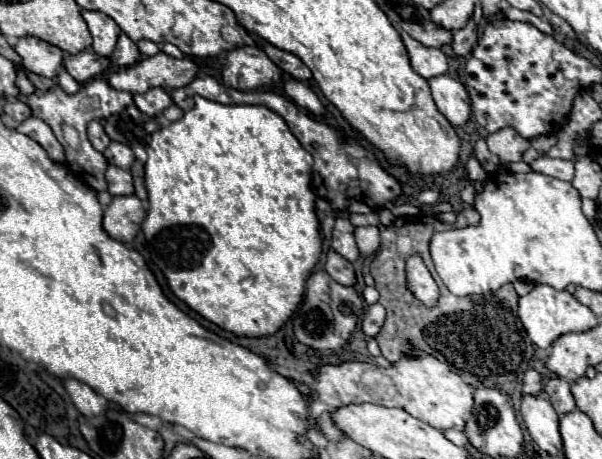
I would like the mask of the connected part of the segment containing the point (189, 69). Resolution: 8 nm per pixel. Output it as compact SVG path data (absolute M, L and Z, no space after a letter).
M158 52L156 56L138 60L134 66L114 70L108 76L108 84L114 90L124 90L130 94L146 92L148 88L174 90L192 82L192 78L196 78L198 72L200 66L194 60L176 60L166 56L164 52Z

